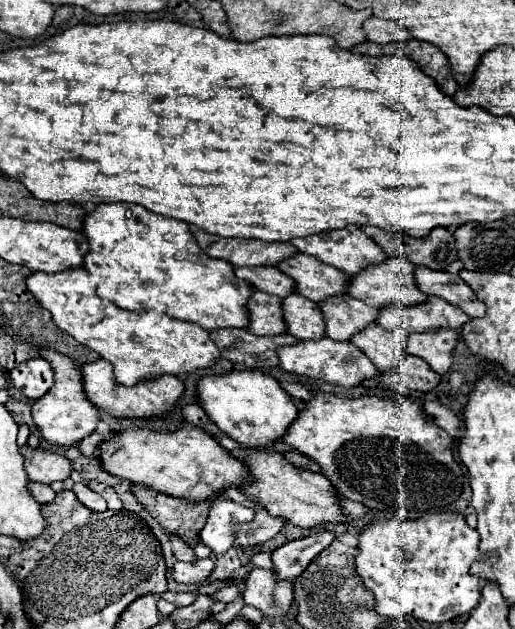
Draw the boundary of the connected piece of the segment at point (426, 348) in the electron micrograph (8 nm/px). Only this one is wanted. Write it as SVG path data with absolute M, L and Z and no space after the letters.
M451 329L411 333L407 353L425 359L435 373L445 375L453 365L453 349L457 341L459 341L459 335L457 331L451 331Z

